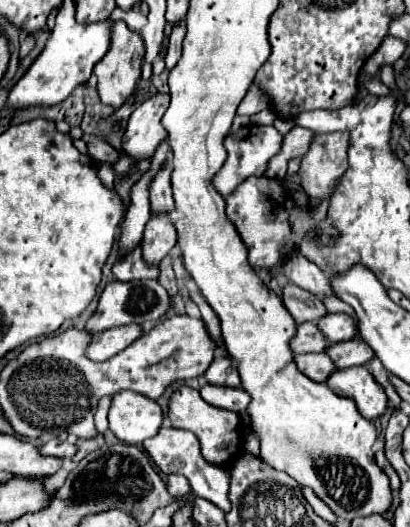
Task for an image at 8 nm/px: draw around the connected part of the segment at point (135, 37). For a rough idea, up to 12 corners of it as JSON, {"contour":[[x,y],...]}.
{"contour":[[112,23],[94,67],[102,103],[120,107],[140,79],[144,41]]}

